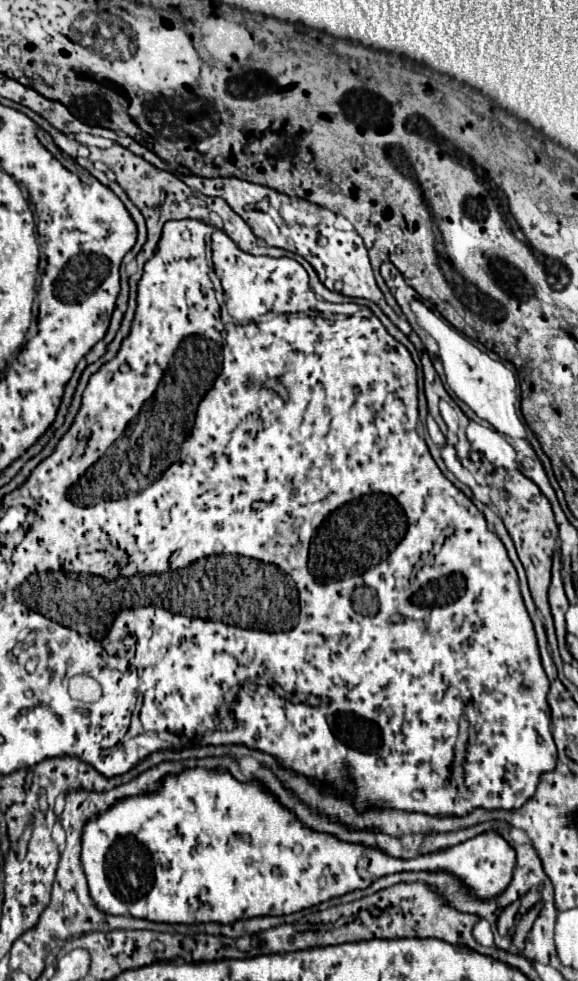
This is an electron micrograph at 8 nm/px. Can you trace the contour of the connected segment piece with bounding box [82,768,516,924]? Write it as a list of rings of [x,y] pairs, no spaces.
[[[188,768],[188,770],[182,770],[180,774],[168,774],[162,778],[160,788],[156,792],[146,792],[140,796],[116,800],[104,814],[98,814],[94,820],[88,820],[84,826],[84,832],[82,832],[82,868],[88,878],[90,896],[96,902],[96,906],[106,914],[122,914],[124,916],[128,912],[134,918],[144,918],[150,922],[166,922],[166,924],[206,924],[206,922],[234,924],[236,920],[248,920],[248,918],[258,918],[258,916],[286,916],[286,914],[294,914],[304,908],[310,908],[314,904],[320,904],[320,900],[326,902],[330,898],[344,896],[344,894],[360,890],[360,888],[368,888],[376,878],[388,876],[392,872],[402,872],[402,870],[440,870],[440,868],[444,868],[444,870],[460,876],[460,880],[464,880],[464,884],[468,884],[468,888],[472,888],[472,892],[476,892],[476,896],[498,896],[510,884],[514,866],[516,866],[516,850],[498,832],[482,832],[482,834],[478,834],[466,842],[460,842],[456,846],[428,852],[428,854],[420,854],[410,860],[394,858],[394,856],[390,856],[378,848],[372,848],[372,846],[342,842],[334,834],[316,832],[316,830],[306,828],[294,812],[290,812],[288,808],[284,808],[280,804],[276,794],[272,794],[264,788],[262,782],[258,782],[258,780],[238,782],[228,770],[222,770],[222,768],[214,768],[214,770]]]

